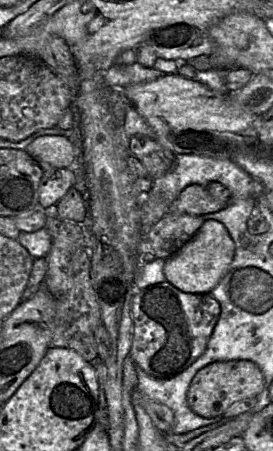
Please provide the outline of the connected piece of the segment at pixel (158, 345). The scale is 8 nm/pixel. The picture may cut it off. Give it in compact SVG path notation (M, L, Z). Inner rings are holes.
M167 280L136 290L131 302L132 360L156 379L168 379L184 371L206 350L220 311L220 304L210 293L185 293Z

